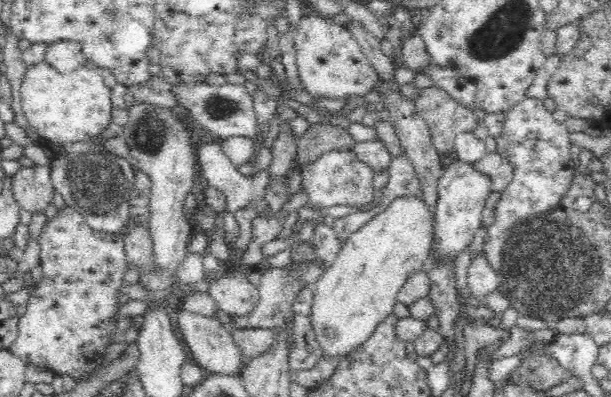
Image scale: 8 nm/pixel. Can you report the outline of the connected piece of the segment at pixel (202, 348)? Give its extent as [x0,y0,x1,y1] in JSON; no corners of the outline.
[177,310,248,377]

